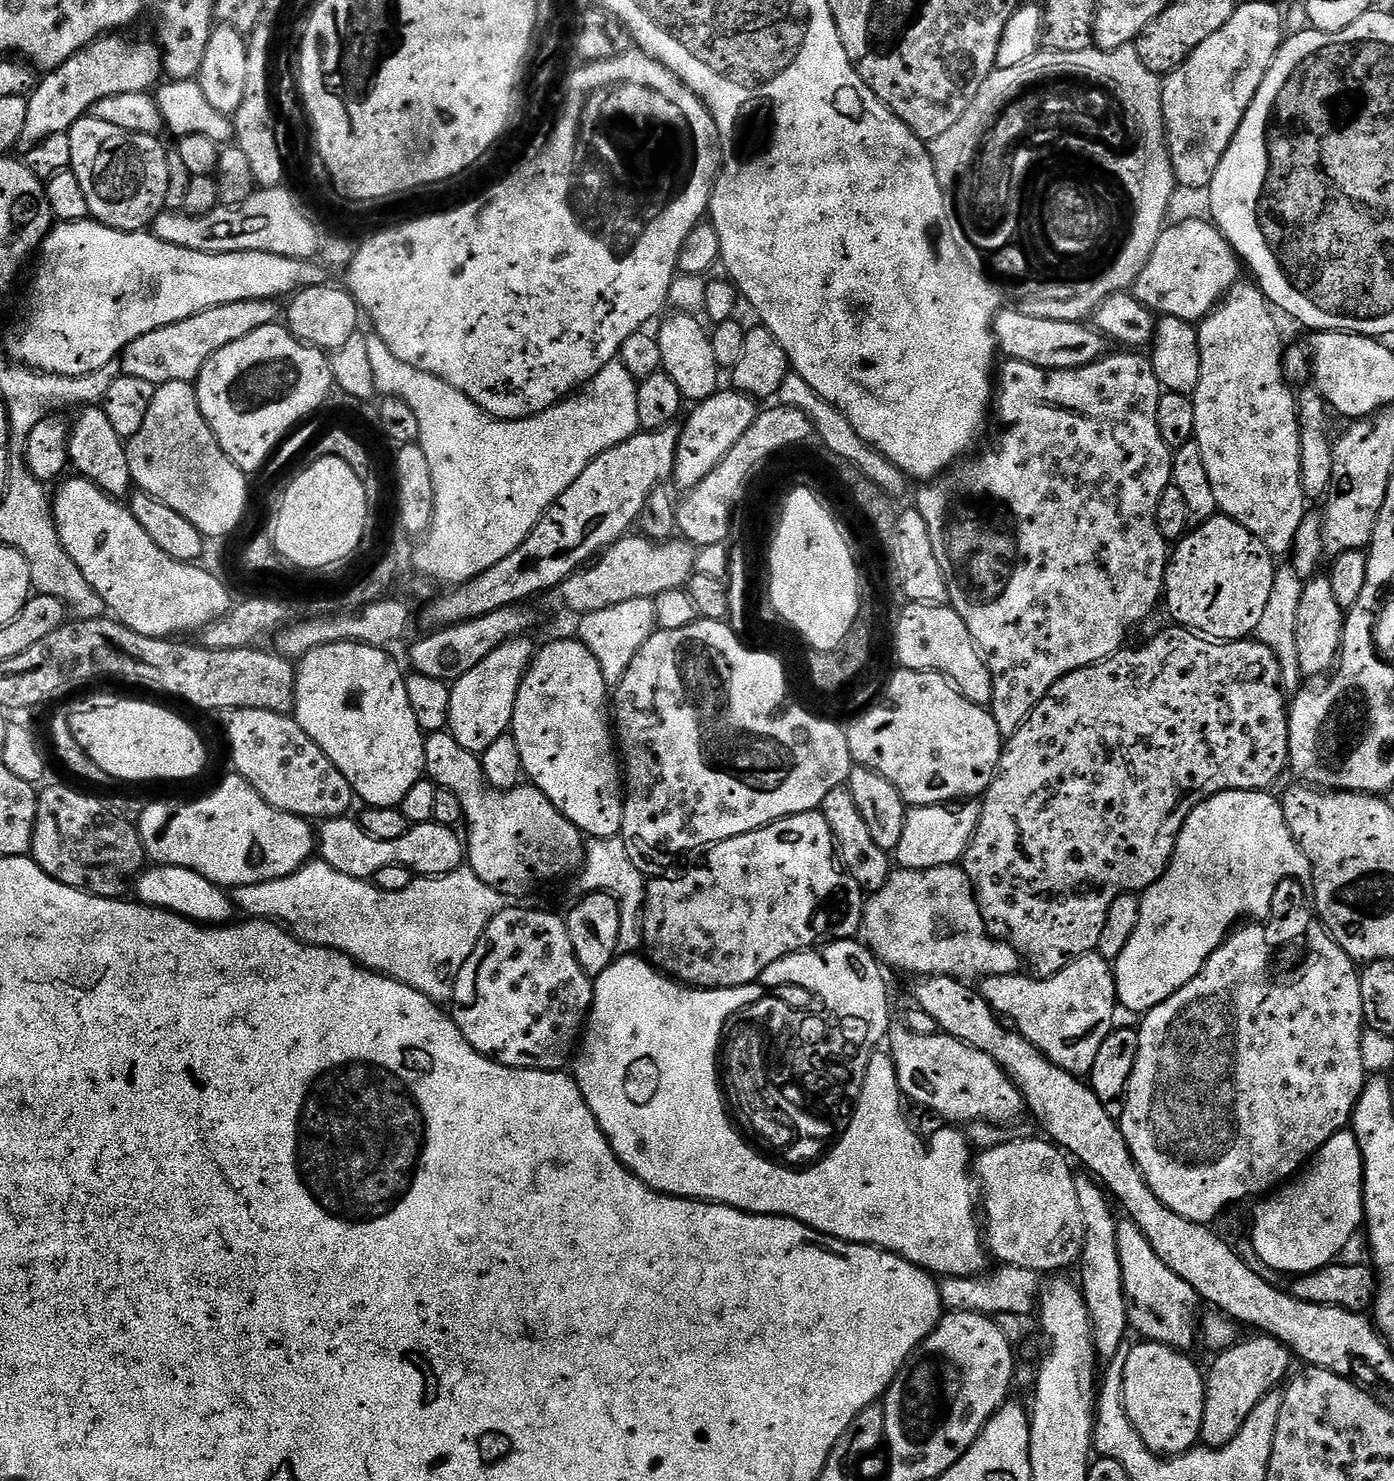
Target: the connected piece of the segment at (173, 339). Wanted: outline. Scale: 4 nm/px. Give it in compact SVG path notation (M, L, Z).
M243 300L230 302L222 306L214 306L186 318L182 322L174 322L170 326L162 326L158 330L150 330L150 334L142 334L142 338L134 338L124 347L118 359L120 371L130 378L140 378L155 386L166 382L186 382L192 384L198 377L202 366L222 346L230 346L230 342L238 342L238 338L246 338L253 330L262 330L262 326L277 323L282 308L276 300Z

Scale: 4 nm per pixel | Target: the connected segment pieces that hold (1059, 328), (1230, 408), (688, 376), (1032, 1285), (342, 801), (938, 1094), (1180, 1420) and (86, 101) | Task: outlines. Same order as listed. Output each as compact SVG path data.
M1016 306L1000 309L995 322L992 323L992 333L996 335L999 351L1007 359L1026 362L1030 366L1044 368L1047 372L1093 364L1106 352L1105 337L1101 336L1095 327L1084 322L1053 322L1047 318L1029 318Z
M1236 282L1229 287L1225 297L1199 321L1197 342L1201 354L1201 377L1192 401L1194 402L1194 426L1196 434L1194 439L1202 450L1202 462L1206 462L1206 474L1210 474L1210 486L1214 486L1214 498L1216 507L1223 515L1229 516L1231 520L1236 520L1243 528L1250 530L1266 546L1266 550L1273 554L1291 553L1292 544L1296 541L1298 530L1306 523L1304 516L1304 503L1306 497L1304 487L1300 481L1300 418L1298 415L1298 396L1290 387L1289 381L1284 374L1282 365L1282 347L1280 348L1280 328L1276 325L1276 320L1272 317L1273 309L1270 307L1265 295L1260 291L1255 283L1240 284Z
M676 310L671 314L673 316L665 315L659 321L660 332L658 331L656 336L658 346L662 350L662 370L667 376L674 378L674 386L678 386L685 401L699 402L710 398L715 392L721 391L722 369L714 358L714 346L709 329L704 329L700 325L699 315L683 310Z
M1013 1264L996 1266L979 1276L950 1276L939 1281L940 1303L948 1312L973 1312L979 1316L1018 1314L1031 1317L1037 1311L1042 1291L1041 1273Z
M234 708L228 716L228 748L232 751L235 775L241 776L270 806L295 816L303 816L309 822L323 822L349 815L348 807L354 804L350 782L342 778L342 770L322 754L322 750L308 737L306 730L298 726L291 715L263 712L257 708Z
M900 1026L889 1031L886 1048L896 1068L901 1093L937 1112L944 1119L941 1121L966 1126L971 1120L984 1120L987 1124L1012 1126L1020 1115L1025 1115L1022 1094L1004 1073L1004 1068L998 1066L990 1054L982 1054L982 1050L974 1050L974 1046L966 1042L943 1034L914 1034L907 1026Z
M1136 1342L1133 1348L1127 1349L1126 1370L1122 1390L1124 1409L1132 1423L1132 1429L1142 1438L1142 1442L1151 1452L1161 1458L1183 1456L1185 1452L1197 1447L1202 1430L1202 1406L1204 1405L1205 1373L1186 1356L1179 1348L1168 1344Z
M109 34L101 36L92 44L87 44L74 58L62 62L53 72L43 77L44 81L37 83L28 96L28 109L26 110L26 127L22 129L20 143L21 153L29 152L38 142L50 138L50 134L62 134L70 131L72 127L85 116L89 115L102 98L114 98L114 94L134 94L135 92L148 92L161 79L164 72L164 58L159 43L148 40L136 40L131 44L124 34Z

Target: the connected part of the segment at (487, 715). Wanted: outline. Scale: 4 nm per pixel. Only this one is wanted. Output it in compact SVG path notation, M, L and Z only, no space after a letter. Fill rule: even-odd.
M528 638L507 640L498 650L490 650L474 670L462 674L451 685L447 731L462 750L483 754L496 739L509 735L514 718L514 702L532 658L538 651Z

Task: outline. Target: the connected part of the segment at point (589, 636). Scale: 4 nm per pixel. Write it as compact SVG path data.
M630 598L630 602L618 602L618 606L606 606L606 610L585 612L579 617L578 638L586 650L598 658L598 666L602 666L602 674L609 686L620 683L622 674L626 674L626 670L630 670L630 662L634 662L634 654L638 654L644 643L658 631L655 605L655 599Z

